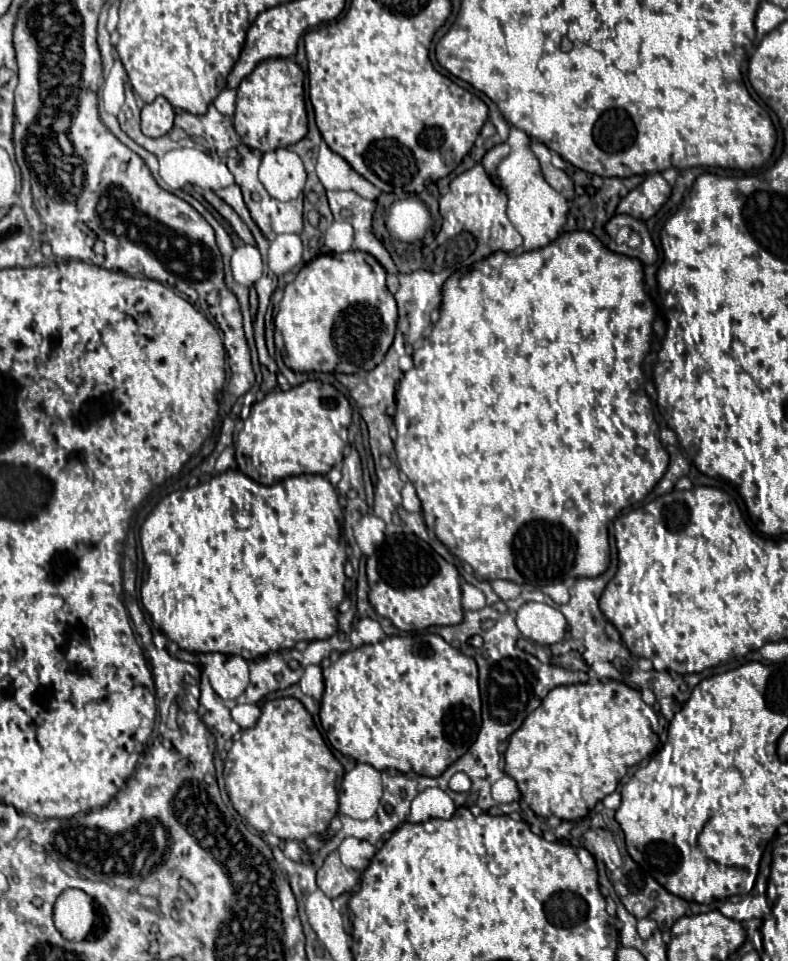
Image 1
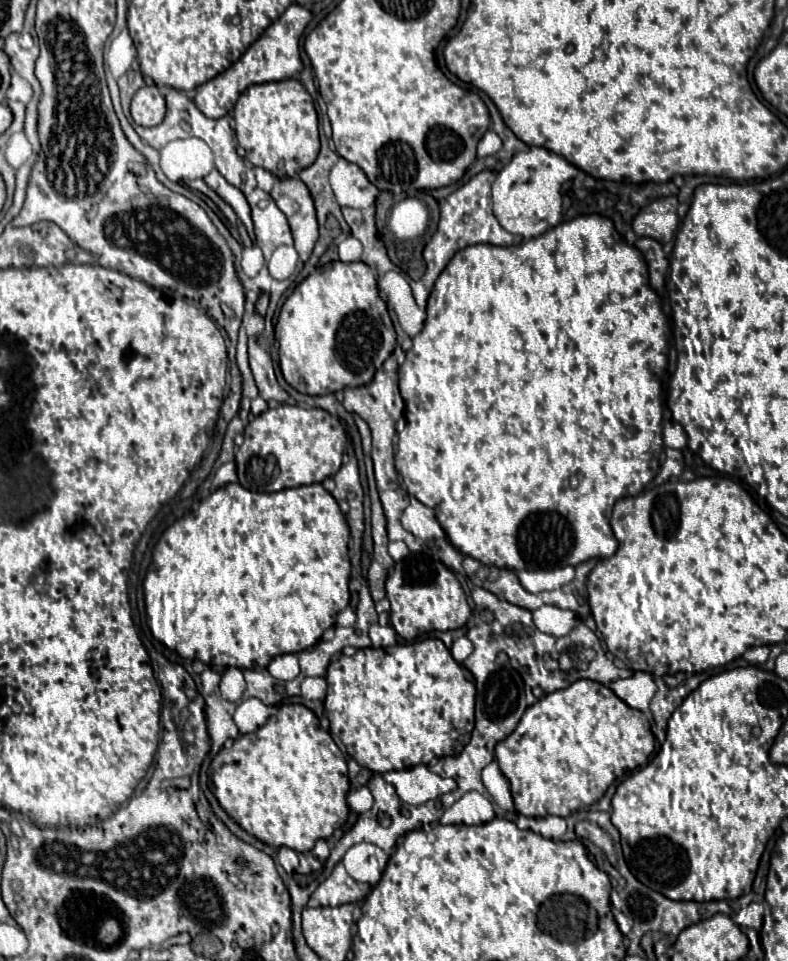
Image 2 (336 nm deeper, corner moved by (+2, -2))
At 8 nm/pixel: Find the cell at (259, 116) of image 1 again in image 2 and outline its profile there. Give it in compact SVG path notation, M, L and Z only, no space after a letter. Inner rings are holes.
M281 80L281 82L265 82L249 86L237 100L235 110L235 128L237 128L237 142L245 150L245 158L267 172L275 172L279 178L293 178L303 168L309 168L319 154L319 130L317 130L317 112L313 100L305 86L299 80Z

